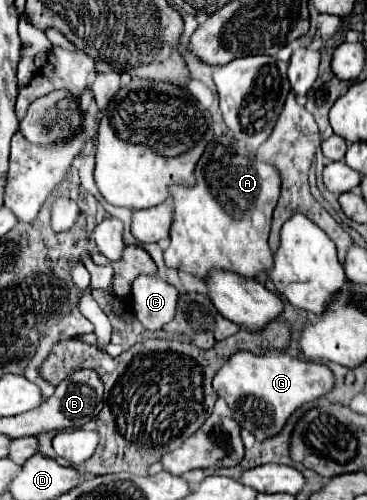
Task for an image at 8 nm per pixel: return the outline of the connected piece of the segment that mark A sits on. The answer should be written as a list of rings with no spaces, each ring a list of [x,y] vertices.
[[[212,139],[196,165],[194,187],[172,187],[174,223],[170,229],[170,247],[164,251],[166,265],[176,271],[186,271],[206,281],[212,269],[232,271],[242,277],[256,279],[272,267],[272,251],[268,247],[268,233],[272,211],[280,195],[280,177],[274,167],[256,161],[246,149],[240,149],[234,139]]]

